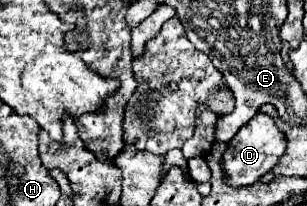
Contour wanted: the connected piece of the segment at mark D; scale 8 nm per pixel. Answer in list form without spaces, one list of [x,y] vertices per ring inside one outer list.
[[[254,115],[246,125],[240,127],[240,131],[232,137],[228,143],[228,149],[224,153],[224,169],[228,169],[228,181],[232,185],[251,185],[259,181],[262,175],[266,175],[276,164],[276,159],[282,157],[286,151],[284,135],[276,127],[274,119],[268,115]]]

